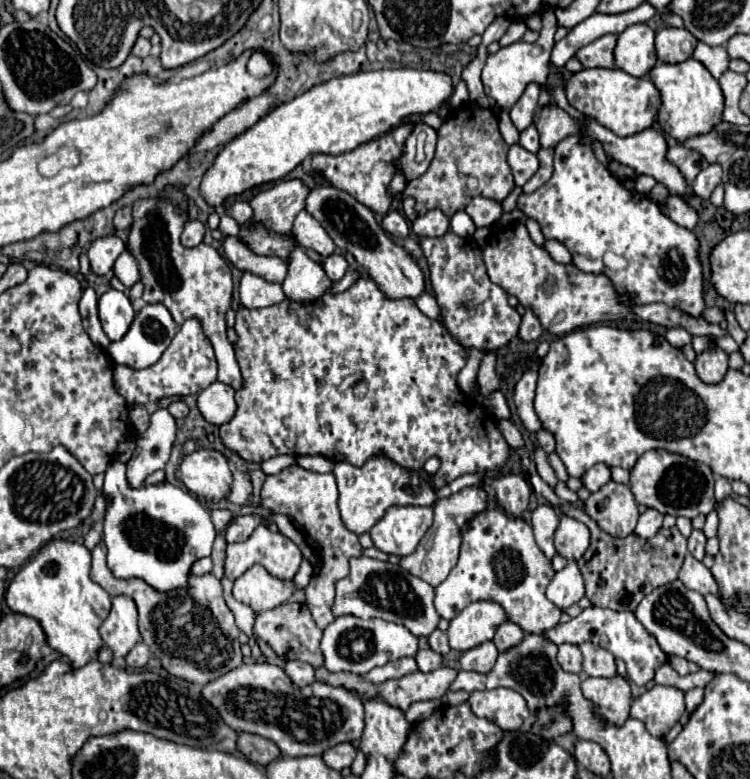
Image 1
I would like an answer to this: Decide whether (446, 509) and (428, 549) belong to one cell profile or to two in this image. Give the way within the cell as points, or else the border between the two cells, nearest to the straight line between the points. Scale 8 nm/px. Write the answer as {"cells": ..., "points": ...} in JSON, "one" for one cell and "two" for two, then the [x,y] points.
{"cells":"one","points":[[434,528]]}

